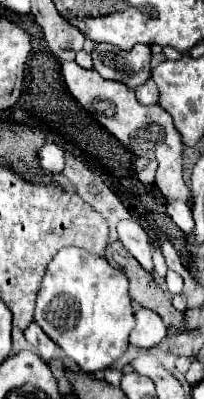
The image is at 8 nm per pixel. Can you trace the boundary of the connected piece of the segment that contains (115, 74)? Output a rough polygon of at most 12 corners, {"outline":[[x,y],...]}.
{"outline":[[111,44],[91,52],[93,70],[129,88],[143,84],[151,50]]}

